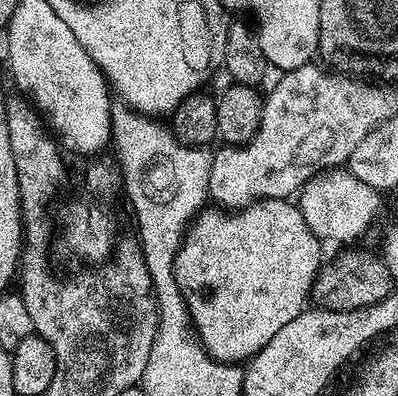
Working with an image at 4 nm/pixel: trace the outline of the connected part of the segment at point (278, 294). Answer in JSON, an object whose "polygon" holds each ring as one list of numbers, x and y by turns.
{"polygon":[[260,199,252,203,250,207,236,210,234,213,228,213,223,209,211,210,215,211,209,211,209,209,199,211,194,216,193,222,188,226,183,237,183,244,179,247,178,253,175,254,175,280,181,289,181,297,185,301,187,312,191,315,191,325,194,327,196,336,199,342,203,344,204,349,214,359,220,359,222,363,236,364,238,361,250,360,251,356,256,355,262,347,269,345,269,341,273,341,273,337,277,337,277,333,281,333,281,329,285,329,285,325,289,325,289,321,293,321,304,311,308,306,311,287,324,256,322,257,323,251,319,248,322,247,321,240,311,232,305,217,299,212,298,206,287,199]]}

